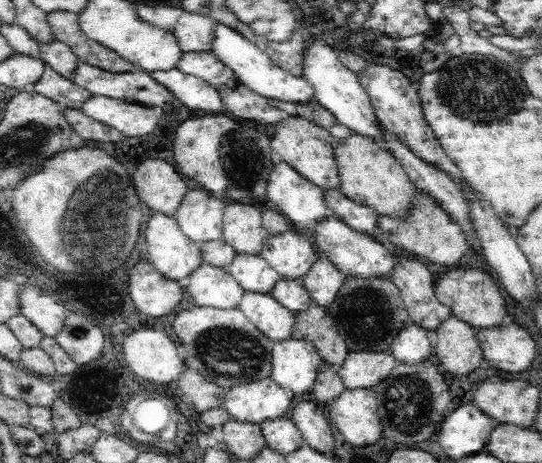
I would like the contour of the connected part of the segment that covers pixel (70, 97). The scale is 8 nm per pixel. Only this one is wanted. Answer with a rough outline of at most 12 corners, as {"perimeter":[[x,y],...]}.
{"perimeter":[[45,65],[29,88],[62,110],[82,109],[92,93]]}

